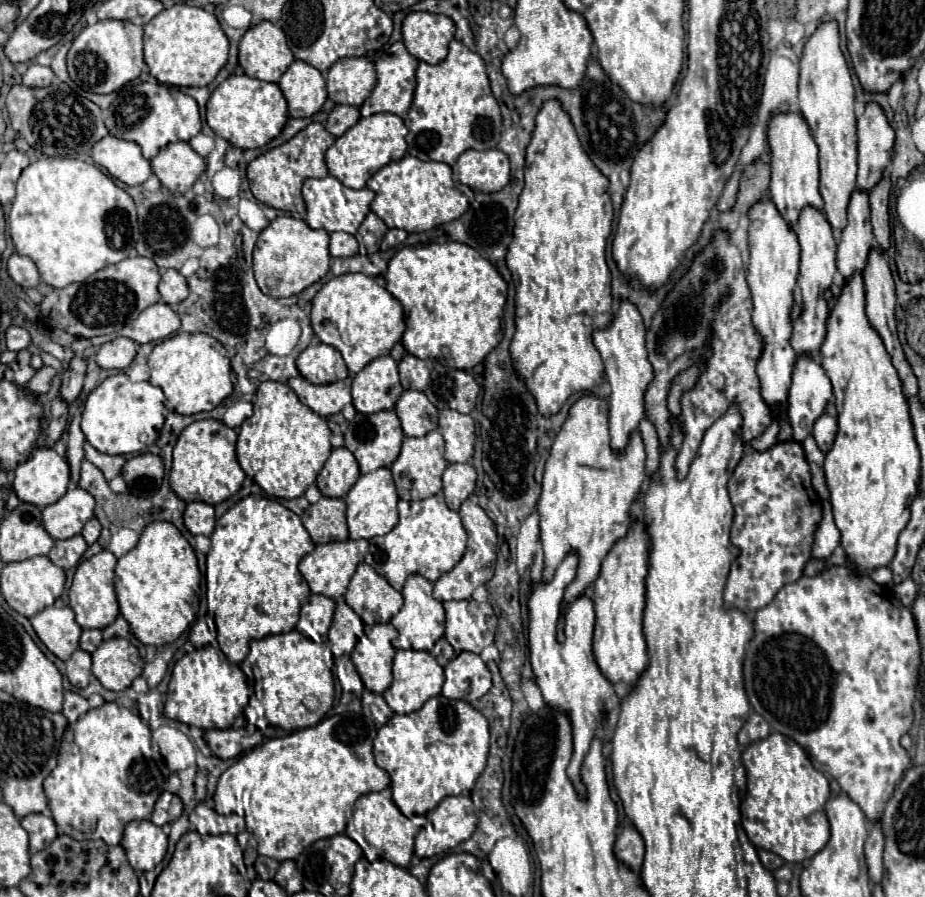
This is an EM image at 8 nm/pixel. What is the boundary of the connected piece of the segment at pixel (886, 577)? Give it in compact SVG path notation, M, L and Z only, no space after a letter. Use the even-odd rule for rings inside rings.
M879 567L879 569L873 569L869 573L869 577L879 583L879 585L891 585L891 571L887 567Z

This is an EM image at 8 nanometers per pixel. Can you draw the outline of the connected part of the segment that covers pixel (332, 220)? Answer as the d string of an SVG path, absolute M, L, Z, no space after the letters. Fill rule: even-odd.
M327 175L323 179L307 179L303 183L303 199L307 205L307 225L313 229L325 229L329 233L333 231L345 231L355 235L361 221L369 213L369 203L373 201L373 193L369 189L349 189L341 185L335 177Z

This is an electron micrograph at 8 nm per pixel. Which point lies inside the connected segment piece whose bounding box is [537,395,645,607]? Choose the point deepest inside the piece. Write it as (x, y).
(589, 488)

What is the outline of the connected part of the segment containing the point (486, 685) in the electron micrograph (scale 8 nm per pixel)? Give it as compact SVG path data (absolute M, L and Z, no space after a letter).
M463 651L461 655L457 655L447 663L441 693L443 697L475 703L489 689L491 689L491 673L479 655Z

